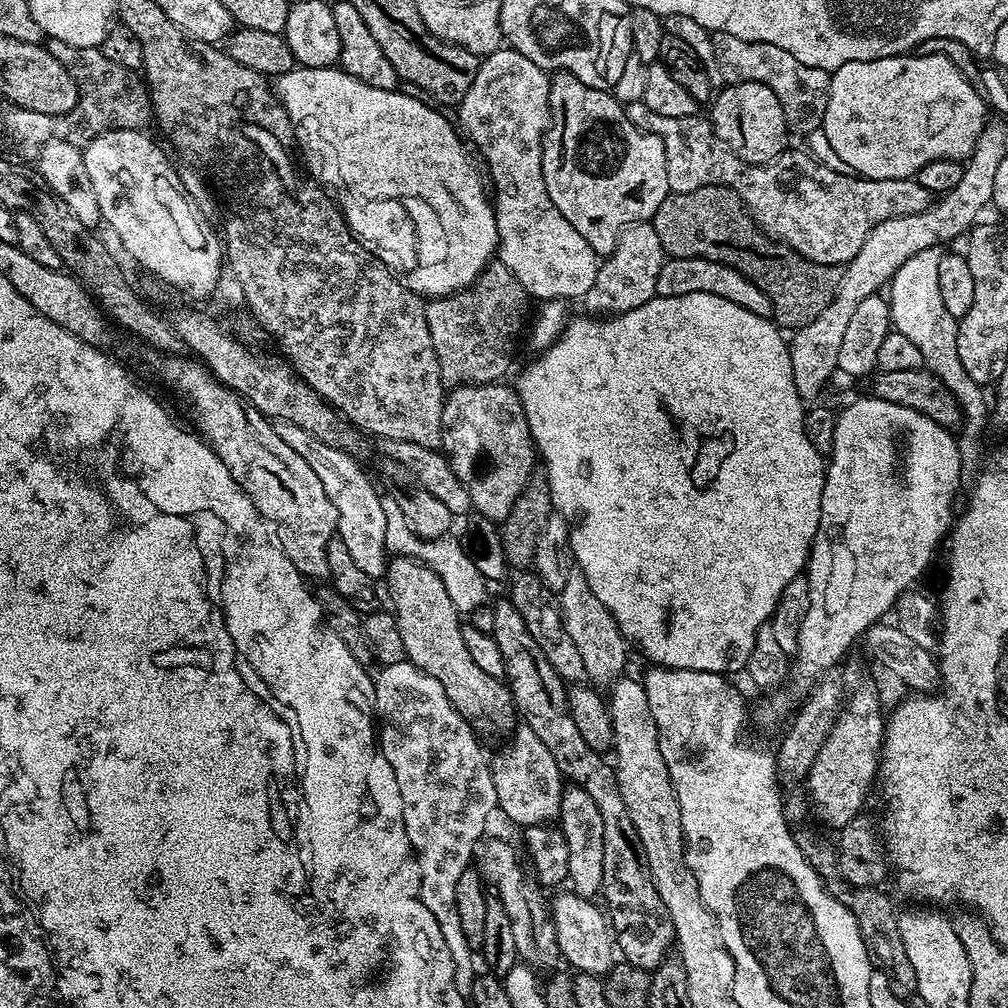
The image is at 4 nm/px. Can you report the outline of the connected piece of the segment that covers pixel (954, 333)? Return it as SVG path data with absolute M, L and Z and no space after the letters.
M930 248L922 250L920 254L914 254L914 258L906 258L906 262L902 262L902 266L898 266L898 270L892 275L891 281L887 285L886 299L888 309L892 311L893 329L906 334L906 338L910 338L910 342L914 342L914 346L918 346L918 351L924 359L924 367L929 372L933 372L947 386L962 410L964 423L958 429L960 483L965 489L971 490L976 484L976 477L979 476L982 467L980 435L983 434L984 427L987 429L990 424L990 400L989 397L988 400L984 397L985 389L982 385L974 382L974 378L970 378L970 374L966 374L966 366L962 366L962 361L958 359L958 330L956 329L958 320L946 310L946 306L942 306L942 292L938 290L938 266L941 255L940 248Z

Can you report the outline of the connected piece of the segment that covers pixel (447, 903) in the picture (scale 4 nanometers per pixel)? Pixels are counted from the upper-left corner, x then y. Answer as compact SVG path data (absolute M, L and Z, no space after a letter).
M407 658L402 662L383 665L379 671L380 673L375 673L374 676L374 716L378 721L378 743L386 762L390 762L390 770L394 770L394 778L398 778L398 794L402 794L402 818L406 822L406 838L410 838L410 846L416 855L420 871L420 900L426 910L434 914L434 922L438 922L438 930L442 930L442 938L446 938L450 958L456 963L458 990L467 993L470 988L470 949L460 934L454 886L458 886L458 878L462 878L464 871L473 863L476 842L485 835L484 827L487 826L492 811L495 813L498 808L492 766L489 757L484 757L484 752L472 733L473 725L452 705L450 698L446 698L446 690L442 690L442 682L438 682L438 678L426 674Z

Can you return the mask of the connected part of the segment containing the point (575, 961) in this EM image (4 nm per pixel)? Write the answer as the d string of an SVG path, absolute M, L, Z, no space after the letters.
M571 890L564 891L556 894L561 896L551 897L550 900L552 925L558 934L560 955L565 961L569 960L573 964L571 967L576 972L586 972L604 978L611 971L618 956L605 909L599 903L596 905L589 897L578 896Z

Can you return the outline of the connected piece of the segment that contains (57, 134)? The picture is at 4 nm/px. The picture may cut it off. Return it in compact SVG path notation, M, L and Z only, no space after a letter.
M53 39L47 41L46 47L50 54L54 54L54 58L58 58L58 62L62 62L62 66L66 66L70 78L74 78L80 91L80 100L74 110L61 116L9 107L9 112L4 116L4 132L22 151L35 153L45 140L51 139L83 146L104 132L143 129L144 123L153 119L148 86L139 71L118 66L118 62L110 62L110 58L106 58L106 54L102 54L99 47L79 48Z

